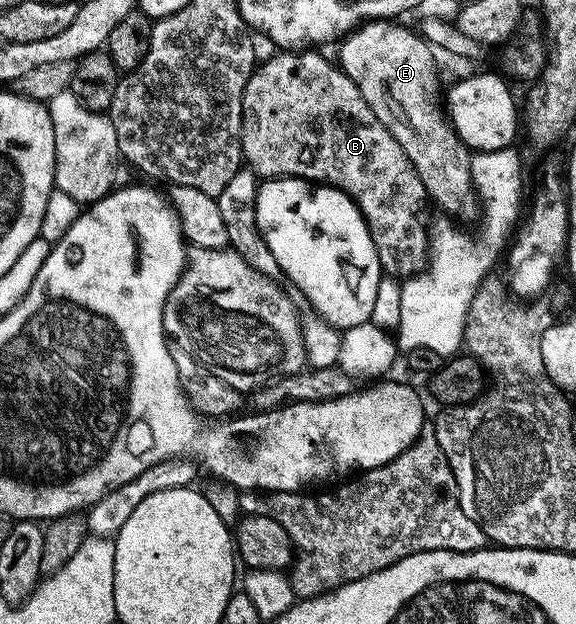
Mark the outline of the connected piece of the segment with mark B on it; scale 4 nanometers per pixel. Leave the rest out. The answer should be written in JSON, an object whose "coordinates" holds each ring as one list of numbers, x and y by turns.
{"coordinates":[[306,48,301,52,274,53,278,54,272,55,263,66,261,63,254,73,250,75,248,84,244,88,244,96,242,97,242,156,245,165,255,176,262,180,267,178,302,178,306,182,313,182,323,186,335,186,337,190,344,192,358,205,364,220,368,224,368,232,372,236,372,244,376,248,376,256,380,260,383,271,389,277,399,280,413,278,414,275,426,268,430,253,431,231,426,230,426,202,428,203,428,195,420,176,416,172,416,168,412,164,412,160,408,160,408,156,404,152,404,148,400,148,396,136,392,136,392,132,388,132,388,128,384,128,384,124,380,124,380,120,376,120,376,112,372,112,372,108,368,108,368,100,364,100,364,96,360,96,360,88,356,88,353,80,331,59,330,63,324,55,318,54,322,52,314,48]]}

